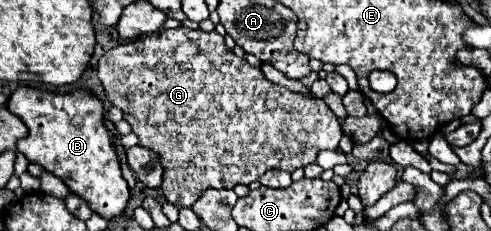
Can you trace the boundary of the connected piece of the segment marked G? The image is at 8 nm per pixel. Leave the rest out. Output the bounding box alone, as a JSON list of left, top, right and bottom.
[98,28,342,208]

